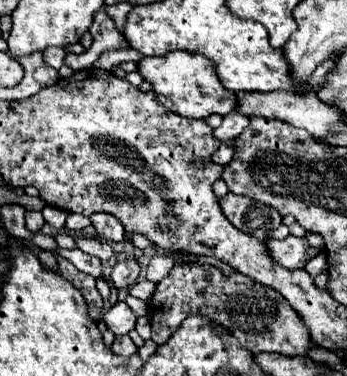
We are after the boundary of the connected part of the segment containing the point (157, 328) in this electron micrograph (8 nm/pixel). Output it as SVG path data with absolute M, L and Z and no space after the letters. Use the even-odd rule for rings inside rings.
M181 263L175 265L171 269L171 273L161 279L161 283L157 285L155 295L151 297L151 305L149 305L149 317L151 317L151 329L153 335L151 339L161 345L165 343L181 325L181 321L189 315L205 315L211 321L221 323L225 329L229 329L229 333L249 351L257 353L281 353L281 355L307 355L311 349L311 335L309 329L305 327L305 323L301 321L301 317L297 315L297 311L293 307L289 307L289 301L279 295L277 291L257 283L251 277L245 277L241 273L231 273L231 275L223 275L217 267L213 265L197 265L197 263Z

